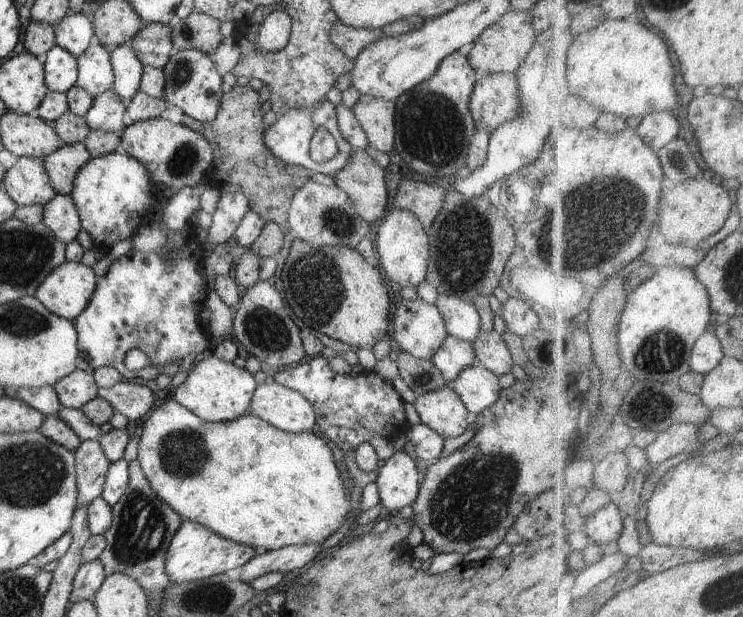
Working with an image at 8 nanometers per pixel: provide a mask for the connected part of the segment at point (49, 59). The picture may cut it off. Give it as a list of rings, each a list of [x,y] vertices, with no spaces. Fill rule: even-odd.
[[[56,44],[46,52],[43,66],[46,86],[52,92],[65,93],[78,80],[76,57]]]

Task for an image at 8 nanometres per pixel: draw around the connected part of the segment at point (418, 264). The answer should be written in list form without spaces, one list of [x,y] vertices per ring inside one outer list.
[[[389,208],[388,213],[381,219],[378,232],[376,232],[376,252],[379,256],[376,264],[379,267],[382,266],[384,274],[390,278],[390,284],[393,287],[416,287],[426,278],[430,258],[430,240],[427,229],[410,210]]]

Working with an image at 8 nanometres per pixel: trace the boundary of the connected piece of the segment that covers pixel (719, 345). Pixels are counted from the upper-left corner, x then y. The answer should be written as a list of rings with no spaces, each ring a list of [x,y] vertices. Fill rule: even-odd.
[[[707,332],[698,340],[691,366],[694,372],[710,374],[725,360],[726,348],[722,339],[714,332]]]

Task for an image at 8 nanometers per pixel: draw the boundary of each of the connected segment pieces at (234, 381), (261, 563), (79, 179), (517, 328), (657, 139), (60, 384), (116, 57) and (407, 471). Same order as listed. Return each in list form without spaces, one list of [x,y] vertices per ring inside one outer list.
[[[213,355],[196,364],[189,372],[186,382],[175,388],[174,401],[205,421],[228,422],[246,414],[257,386],[258,383],[250,371]]]
[[[303,544],[302,546],[285,546],[252,557],[240,568],[239,581],[248,584],[271,572],[280,574],[298,570],[320,554],[321,544]]]
[[[123,150],[91,158],[78,170],[73,186],[74,188],[72,188],[72,192],[69,195],[74,200],[76,208],[78,208],[81,227],[90,234],[96,246],[101,246],[105,250],[111,248],[117,242],[132,238],[140,226],[155,221],[157,219],[155,210],[159,206],[159,202],[168,200],[159,194],[154,182],[150,180],[150,174],[148,174],[146,166]]]
[[[509,297],[506,302],[502,302],[499,315],[506,323],[507,329],[520,337],[532,334],[544,323],[527,302],[518,298]]]
[[[662,110],[645,117],[637,131],[659,151],[680,137],[680,120],[670,110]]]
[[[76,369],[72,374],[65,376],[52,385],[62,407],[81,409],[84,404],[90,402],[98,394],[98,387],[93,373],[82,369]]]
[[[127,43],[117,46],[110,58],[115,76],[112,89],[127,102],[139,91],[144,66]]]
[[[404,450],[396,451],[380,464],[375,482],[386,515],[397,513],[416,500],[422,477],[412,456]]]

